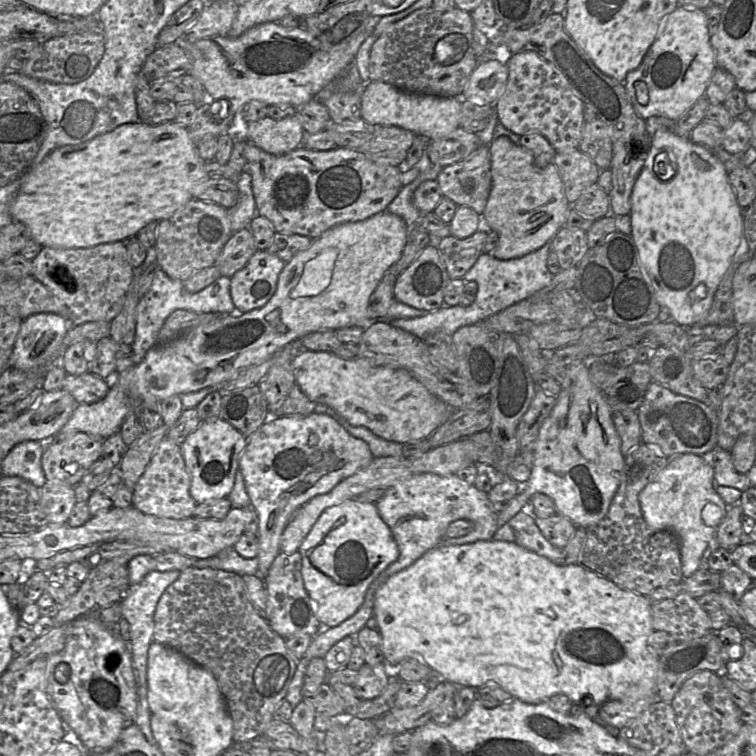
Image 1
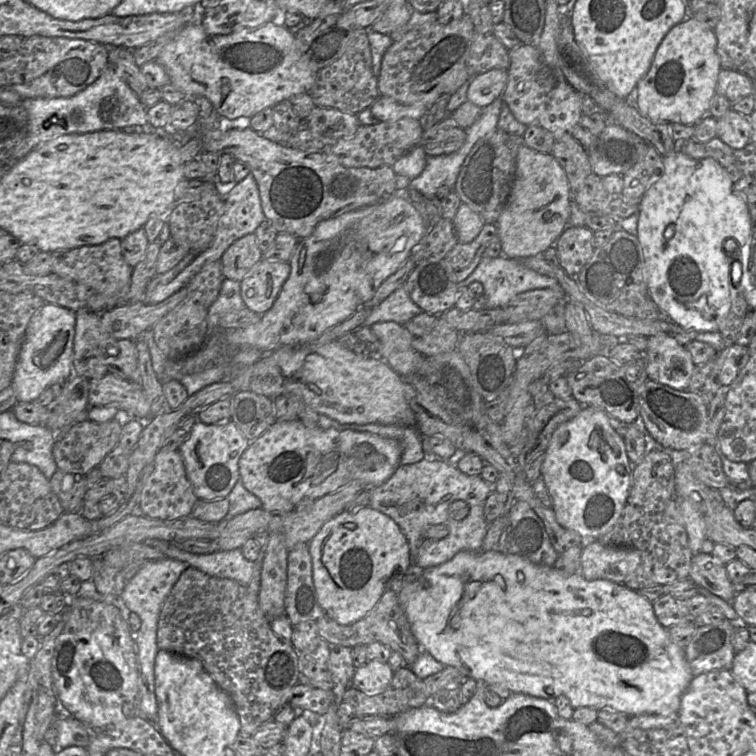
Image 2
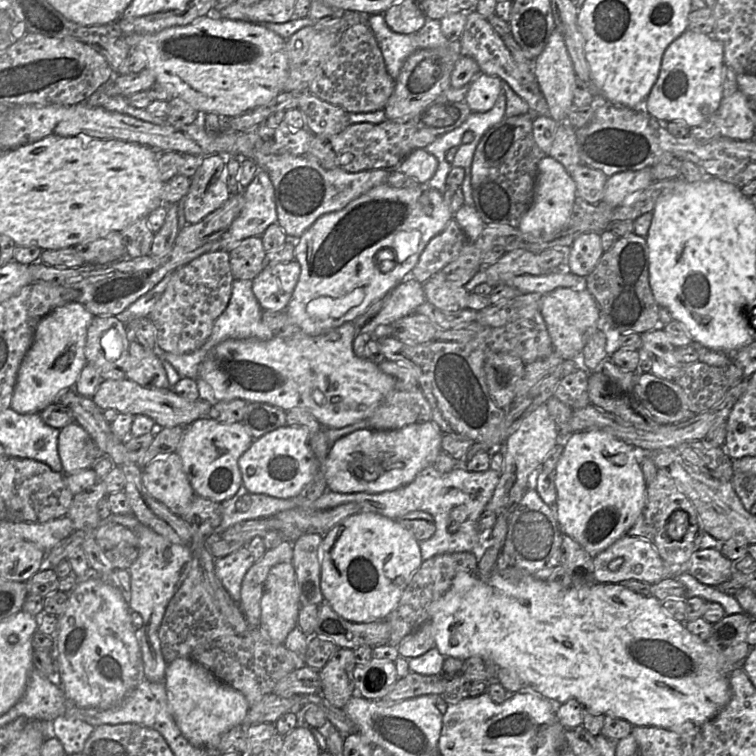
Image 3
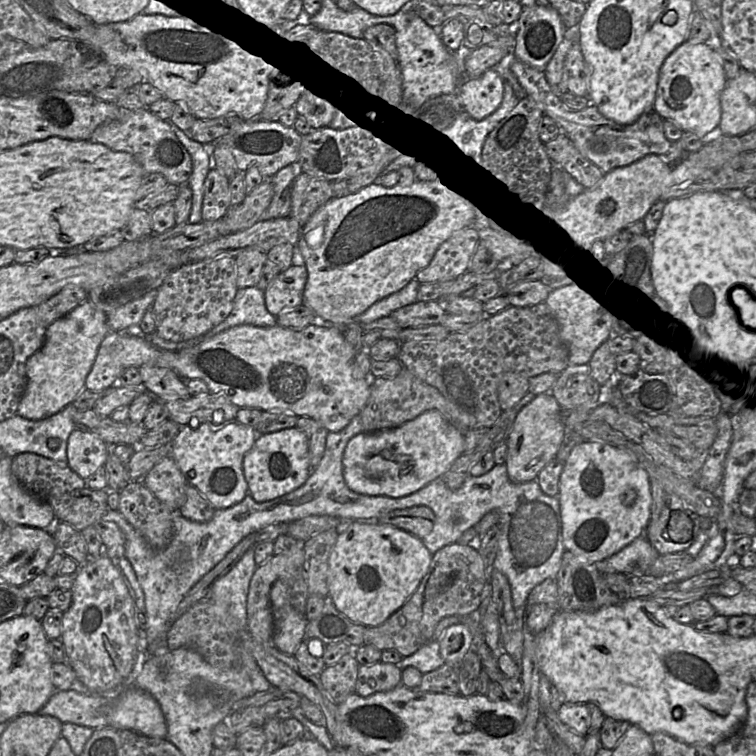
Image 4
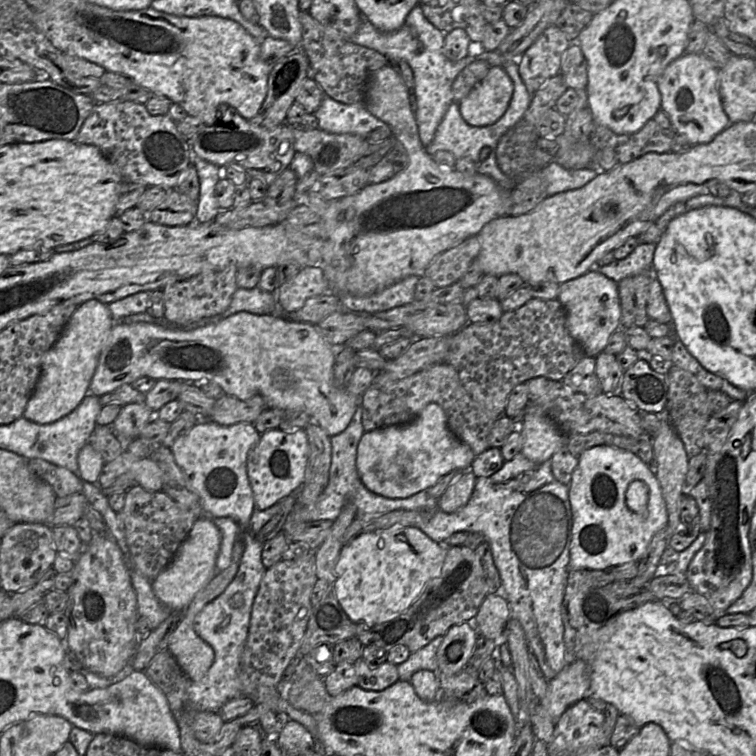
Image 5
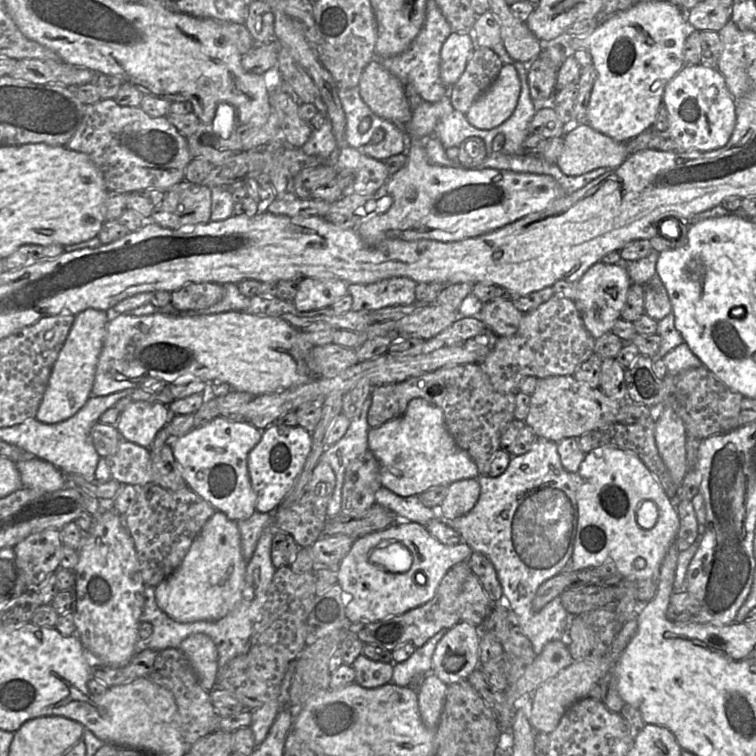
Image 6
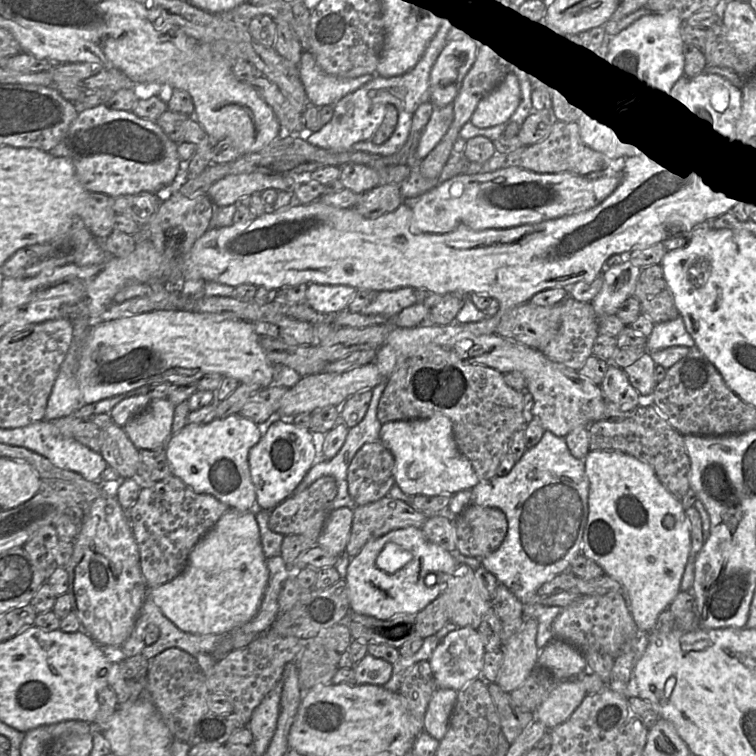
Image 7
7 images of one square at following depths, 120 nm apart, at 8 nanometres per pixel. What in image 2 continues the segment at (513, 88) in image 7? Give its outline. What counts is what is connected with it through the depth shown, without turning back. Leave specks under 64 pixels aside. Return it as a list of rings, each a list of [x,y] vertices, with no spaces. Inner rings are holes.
[[[492,69],[470,79],[467,100],[484,108],[495,99],[502,97],[508,79],[507,71]]]

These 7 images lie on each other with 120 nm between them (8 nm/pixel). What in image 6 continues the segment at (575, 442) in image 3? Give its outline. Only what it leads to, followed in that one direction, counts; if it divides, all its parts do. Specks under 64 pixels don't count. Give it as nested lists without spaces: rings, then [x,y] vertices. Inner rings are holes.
[[[608,446],[593,449],[585,454],[577,473],[582,479],[582,484],[576,494],[578,523],[573,553],[563,570],[538,588],[532,601],[535,612],[540,611],[548,602],[572,586],[576,580],[576,571],[599,567],[606,562],[614,563],[623,578],[652,580],[657,582],[658,588],[661,563],[679,530],[676,507],[659,481],[633,451]]]

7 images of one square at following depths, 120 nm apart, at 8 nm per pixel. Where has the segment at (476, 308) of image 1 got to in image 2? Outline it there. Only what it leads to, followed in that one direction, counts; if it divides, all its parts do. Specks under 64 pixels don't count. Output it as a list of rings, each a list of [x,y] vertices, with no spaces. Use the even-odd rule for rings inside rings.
[[[502,255],[483,257],[475,270],[459,285],[468,288],[475,281],[484,287],[486,309],[505,306],[516,295],[529,290],[560,285],[555,278],[526,267],[521,259]]]

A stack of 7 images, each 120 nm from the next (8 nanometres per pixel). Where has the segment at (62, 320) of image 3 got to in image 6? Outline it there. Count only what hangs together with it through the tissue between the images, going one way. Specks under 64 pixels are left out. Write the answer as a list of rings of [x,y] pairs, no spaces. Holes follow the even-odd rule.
[[[88,308],[75,315],[68,336],[53,365],[43,399],[35,419],[56,424],[75,415],[91,396],[98,358],[106,337],[109,315],[106,311]]]

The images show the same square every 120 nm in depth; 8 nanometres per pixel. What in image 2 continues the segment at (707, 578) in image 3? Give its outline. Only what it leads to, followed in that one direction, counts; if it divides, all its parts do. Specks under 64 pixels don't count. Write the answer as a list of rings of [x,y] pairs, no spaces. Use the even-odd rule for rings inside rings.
[[[699,552],[692,558],[689,577],[697,586],[732,602],[735,597],[735,585],[730,582],[725,568],[712,554]]]

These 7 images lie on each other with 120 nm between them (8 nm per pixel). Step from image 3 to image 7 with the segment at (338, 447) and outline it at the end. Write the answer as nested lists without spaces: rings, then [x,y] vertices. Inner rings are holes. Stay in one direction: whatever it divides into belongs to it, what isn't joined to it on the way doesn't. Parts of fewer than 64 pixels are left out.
[[[444,415],[382,424],[379,440],[394,457],[395,484],[408,496],[454,494],[470,490],[479,482],[456,445],[451,420]]]

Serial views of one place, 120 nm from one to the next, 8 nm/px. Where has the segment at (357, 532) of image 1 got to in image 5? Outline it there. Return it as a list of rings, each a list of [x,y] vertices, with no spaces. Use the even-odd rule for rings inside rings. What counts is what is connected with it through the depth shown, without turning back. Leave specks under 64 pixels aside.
[[[415,526],[390,527],[363,533],[341,548],[335,565],[335,596],[351,621],[363,622],[368,626],[384,623],[406,611],[420,596],[426,584],[439,575],[447,548],[445,544],[433,541]]]

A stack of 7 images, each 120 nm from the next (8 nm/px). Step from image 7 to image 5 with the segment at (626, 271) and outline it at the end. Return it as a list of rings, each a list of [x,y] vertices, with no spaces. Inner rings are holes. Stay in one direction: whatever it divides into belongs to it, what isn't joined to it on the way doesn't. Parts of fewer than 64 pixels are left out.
[[[597,270],[560,284],[557,300],[566,310],[569,333],[581,345],[585,356],[596,357],[601,353],[610,335],[621,327],[618,284]]]

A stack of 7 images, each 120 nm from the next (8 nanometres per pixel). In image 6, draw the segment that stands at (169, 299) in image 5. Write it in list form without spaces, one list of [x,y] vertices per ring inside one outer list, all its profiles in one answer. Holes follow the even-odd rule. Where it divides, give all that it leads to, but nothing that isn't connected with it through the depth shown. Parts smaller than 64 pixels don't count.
[[[191,283],[171,292],[170,303],[178,310],[200,310],[218,303],[223,295],[222,284]]]

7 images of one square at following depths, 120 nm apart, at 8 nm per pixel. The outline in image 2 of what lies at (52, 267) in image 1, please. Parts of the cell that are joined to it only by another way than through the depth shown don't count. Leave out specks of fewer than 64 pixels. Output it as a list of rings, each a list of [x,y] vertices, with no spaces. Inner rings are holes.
[[[112,238],[98,245],[53,251],[53,268],[50,274],[89,286],[101,293],[123,293],[127,302],[133,269],[123,257],[121,243],[121,239]]]

